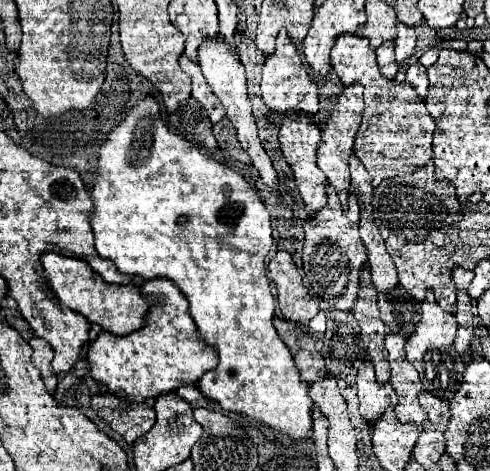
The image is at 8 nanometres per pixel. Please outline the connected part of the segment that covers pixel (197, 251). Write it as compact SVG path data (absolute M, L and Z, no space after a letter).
M147 96L131 106L99 146L97 176L91 188L93 214L89 220L95 234L95 250L111 260L121 274L141 276L143 280L163 276L179 286L191 304L191 316L199 334L219 352L219 366L197 384L207 398L219 402L223 410L241 412L269 424L277 432L305 438L313 426L309 386L301 382L293 356L271 322L275 300L265 276L265 256L273 244L269 212L239 172L203 154L193 138L173 132L167 120L169 114L161 98Z

